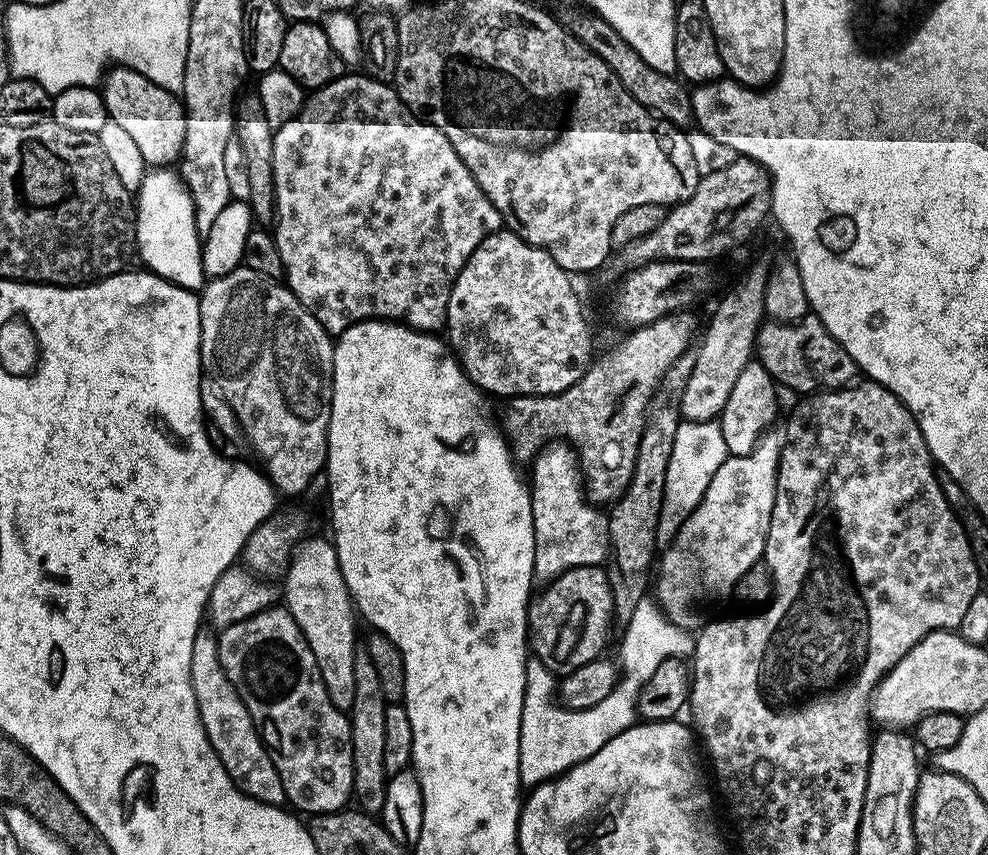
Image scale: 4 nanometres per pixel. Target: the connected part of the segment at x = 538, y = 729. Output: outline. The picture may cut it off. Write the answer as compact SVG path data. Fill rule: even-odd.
M645 598L638 602L634 614L630 614L630 622L623 625L624 637L620 640L620 660L619 667L622 675L617 679L614 690L598 702L598 706L590 706L582 710L572 710L554 702L554 697L558 692L558 680L554 673L538 659L529 659L526 666L526 690L524 691L524 701L522 702L522 722L520 723L520 745L518 746L518 774L520 783L525 789L531 790L537 784L543 784L546 780L552 780L555 776L561 776L563 772L569 772L575 764L580 764L586 758L590 758L610 738L622 734L622 730L631 728L637 723L636 703L640 697L641 690L650 682L650 674L662 666L670 658L688 658L694 651L694 636L689 629L678 626L674 621L665 616L655 599Z

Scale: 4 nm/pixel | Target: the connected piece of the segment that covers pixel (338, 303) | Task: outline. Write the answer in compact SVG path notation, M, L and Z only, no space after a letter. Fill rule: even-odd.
M345 74L326 86L315 89L305 99L300 112L290 122L275 129L274 142L274 194L276 219L274 235L278 254L282 258L286 286L302 302L302 306L329 334L344 332L361 320L390 320L407 324L419 332L439 333L448 323L450 290L464 263L474 254L478 245L490 234L501 231L502 221L498 210L478 186L474 174L458 158L454 146L433 124L427 124L400 101L395 87L383 80L374 80L367 74Z

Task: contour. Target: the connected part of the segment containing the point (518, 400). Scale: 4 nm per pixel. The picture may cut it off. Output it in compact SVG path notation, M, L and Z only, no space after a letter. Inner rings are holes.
M681 310L675 315L663 316L654 322L631 329L621 344L614 345L609 352L604 352L601 356L599 353L589 364L584 377L562 394L515 397L511 401L512 413L502 420L502 431L511 447L513 457L520 462L531 461L536 453L545 447L546 442L553 438L563 438L574 449L576 459L580 461L580 474L588 499L597 506L608 506L619 500L634 474L638 442L642 438L644 415L648 413L652 393L656 391L660 379L673 362L689 351L691 344L688 343L696 332L696 320L692 314L691 311Z

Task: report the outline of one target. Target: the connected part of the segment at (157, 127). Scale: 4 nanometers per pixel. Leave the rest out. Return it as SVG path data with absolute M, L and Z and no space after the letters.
M116 66L103 77L102 95L108 118L130 133L130 138L142 153L145 165L172 166L181 159L187 118L183 103L173 93L150 82L150 78L132 68Z

